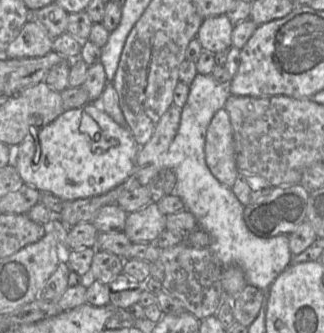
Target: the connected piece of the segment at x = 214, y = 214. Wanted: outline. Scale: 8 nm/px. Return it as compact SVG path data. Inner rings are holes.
M197 74L191 84L185 105L182 107L181 120L178 132L170 144L167 152L163 153L151 164L160 169L172 170L177 179L173 195L177 195L184 203L185 210L191 212L196 218L198 228L205 231L211 239L209 247L215 253L223 268L229 265L239 266L247 281L247 285L255 286L261 290L268 290L275 278L285 270L293 258L289 248L287 234L263 238L252 233L244 220L245 207L233 193L232 189L221 184L209 170L205 158L205 140L207 128L214 114L224 105L231 95L229 85L217 82L210 74Z

